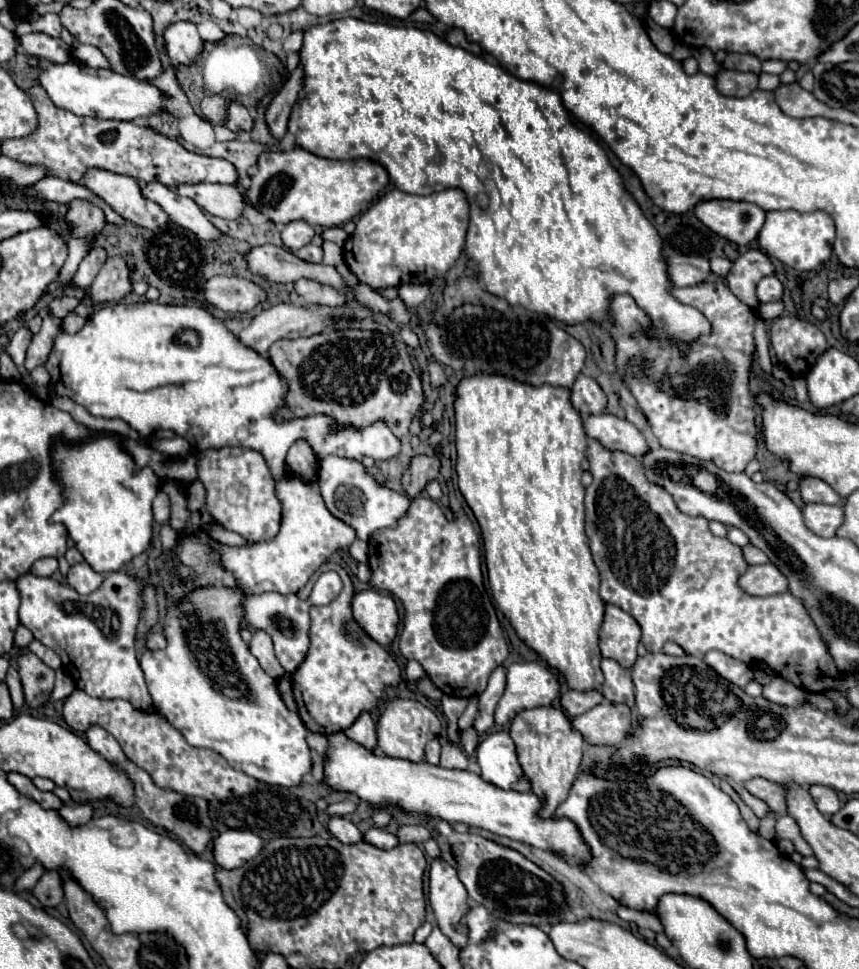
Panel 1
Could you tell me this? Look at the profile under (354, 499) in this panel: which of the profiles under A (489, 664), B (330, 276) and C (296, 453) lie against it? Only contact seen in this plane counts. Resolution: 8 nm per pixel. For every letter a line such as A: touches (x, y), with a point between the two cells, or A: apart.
A: touches (391, 525)
B: apart
C: touches (318, 470)

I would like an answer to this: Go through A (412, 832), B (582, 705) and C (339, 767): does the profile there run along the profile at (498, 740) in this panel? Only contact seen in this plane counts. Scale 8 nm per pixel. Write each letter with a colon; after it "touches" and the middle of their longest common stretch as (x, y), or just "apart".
A: apart
B: apart
C: touches (500, 786)

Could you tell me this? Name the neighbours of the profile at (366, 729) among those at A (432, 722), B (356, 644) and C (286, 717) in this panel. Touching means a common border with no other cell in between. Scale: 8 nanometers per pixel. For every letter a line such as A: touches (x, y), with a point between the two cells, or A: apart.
A: touches (377, 738)
B: touches (356, 720)
C: apart

